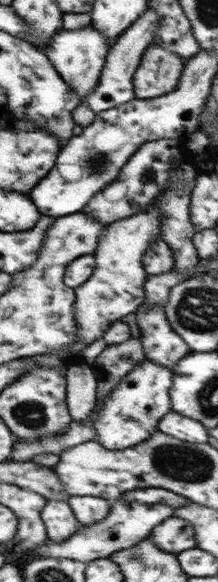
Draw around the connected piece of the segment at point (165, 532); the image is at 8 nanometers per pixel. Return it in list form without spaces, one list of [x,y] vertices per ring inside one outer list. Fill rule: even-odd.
[[[167,518],[165,522],[161,522],[161,526],[155,526],[151,530],[148,539],[159,550],[165,550],[171,554],[195,548],[193,526],[181,518]]]

